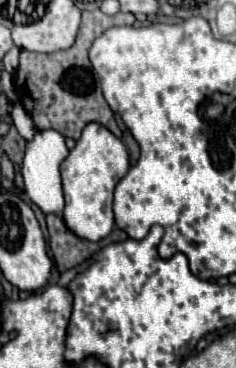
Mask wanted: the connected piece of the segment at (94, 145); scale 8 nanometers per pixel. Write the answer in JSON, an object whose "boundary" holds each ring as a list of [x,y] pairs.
{"boundary":[[[88,124],[82,130],[80,140],[74,150],[70,150],[68,158],[62,162],[62,186],[64,186],[64,220],[66,226],[80,238],[98,242],[106,238],[114,228],[114,212],[112,212],[112,194],[116,184],[126,176],[130,168],[128,152],[124,142],[114,136],[102,124]]]}

